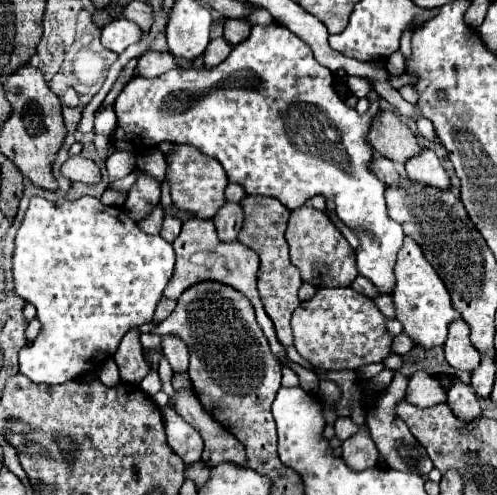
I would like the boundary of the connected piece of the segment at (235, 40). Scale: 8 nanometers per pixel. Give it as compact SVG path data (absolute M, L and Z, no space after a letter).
M231 18L225 22L225 38L231 42L231 44L239 44L243 38L247 38L251 32L251 26L245 22L245 20L237 20L237 18Z

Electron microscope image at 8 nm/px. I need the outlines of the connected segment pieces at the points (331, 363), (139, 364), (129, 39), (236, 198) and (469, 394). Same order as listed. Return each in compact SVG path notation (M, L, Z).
M319 288L317 294L301 302L291 318L297 352L319 370L355 370L359 366L381 362L391 350L391 336L385 330L385 316L371 298L353 288Z
M129 330L123 336L117 352L113 354L113 360L117 362L121 372L121 382L125 384L139 384L151 370L151 366L143 358L143 346L139 342L137 330Z
M117 18L113 22L109 22L103 30L101 30L101 44L111 50L111 52L123 52L129 44L133 44L135 40L139 40L141 30L137 28L137 24L125 20L125 18Z
M229 183L225 189L227 201L239 203L246 195L244 188L237 183Z
M455 382L447 390L447 402L449 402L451 410L461 420L473 420L473 418L481 416L481 408L479 408L479 402L477 402L477 396L475 396L473 388L463 384L463 382Z

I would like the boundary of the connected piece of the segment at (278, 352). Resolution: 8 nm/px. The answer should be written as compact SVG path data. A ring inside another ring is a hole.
M197 218L187 220L183 224L181 234L173 242L173 248L175 248L177 262L175 262L175 270L173 270L171 280L169 280L167 288L163 290L163 298L177 300L183 294L183 290L187 290L189 286L193 286L201 280L217 280L217 282L223 282L227 286L237 288L253 302L256 320L269 341L272 353L297 373L300 386L305 391L310 393L319 391L319 378L314 370L304 368L287 359L285 348L277 340L273 323L270 318L267 318L262 302L259 302L259 294L257 294L257 286L255 286L257 270L259 270L259 254L255 250L251 250L249 246L245 246L241 242L221 242L215 234L213 222L211 220L197 220Z

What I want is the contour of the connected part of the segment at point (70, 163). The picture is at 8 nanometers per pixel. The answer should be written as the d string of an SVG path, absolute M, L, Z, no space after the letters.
M71 156L61 166L61 174L71 182L85 182L85 184L97 184L101 178L97 164L83 156Z

